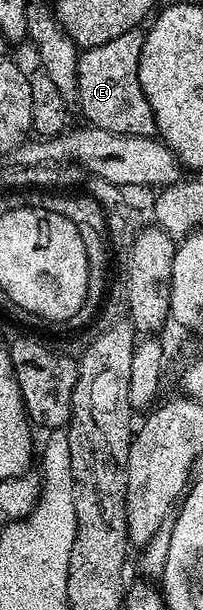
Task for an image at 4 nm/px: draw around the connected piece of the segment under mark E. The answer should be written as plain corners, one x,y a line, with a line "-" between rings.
141,29
124,32
108,44
83,49
78,56
78,97
76,105
82,109
85,121
91,126
113,134
127,134
141,138
155,137
154,113
140,88
138,65
146,39

